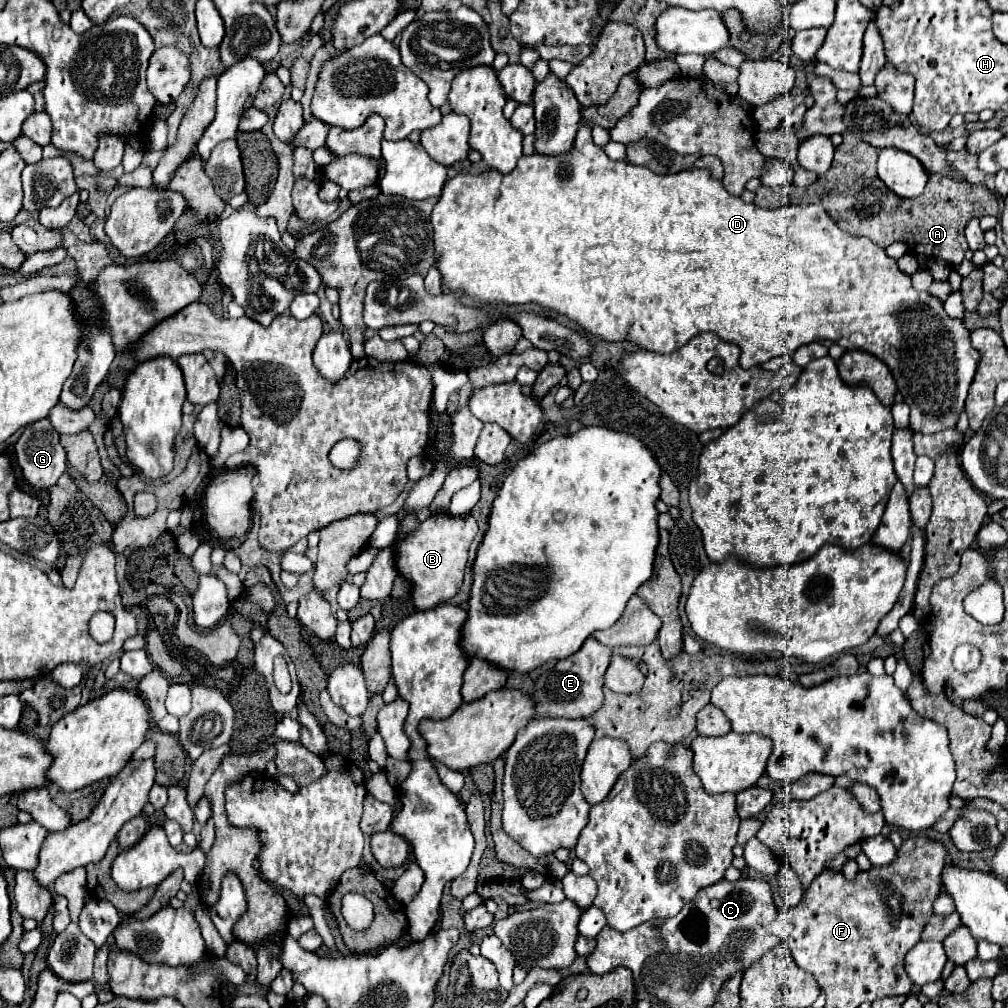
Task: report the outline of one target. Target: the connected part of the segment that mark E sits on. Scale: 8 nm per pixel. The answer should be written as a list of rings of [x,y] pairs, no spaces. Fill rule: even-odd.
[[[593,636],[581,646],[575,656],[559,660],[553,670],[545,672],[535,684],[533,696],[537,700],[535,718],[587,718],[603,704],[603,676],[611,662],[611,648],[603,646]]]

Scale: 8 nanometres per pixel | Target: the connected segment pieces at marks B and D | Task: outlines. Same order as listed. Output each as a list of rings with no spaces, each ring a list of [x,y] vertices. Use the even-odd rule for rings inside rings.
[[[449,512],[431,514],[419,524],[415,534],[401,538],[393,550],[397,572],[405,578],[411,588],[411,598],[417,610],[429,610],[437,604],[449,602],[463,584],[463,570],[469,556],[469,546],[477,534],[479,526],[473,514],[453,516]]]
[[[581,124],[577,130],[575,146],[571,152],[561,156],[521,156],[517,166],[509,174],[501,174],[499,170],[487,170],[479,176],[473,174],[457,174],[443,188],[439,202],[431,212],[431,224],[435,230],[435,250],[437,262],[435,266],[443,274],[443,282],[451,290],[461,290],[473,298],[477,298],[479,306],[497,306],[497,304],[529,304],[537,302],[541,308],[555,310],[565,314],[569,320],[577,322],[585,332],[599,336],[603,340],[631,340],[643,350],[651,352],[673,352],[685,346],[693,336],[701,332],[713,332],[719,338],[733,342],[739,346],[741,368],[761,366],[767,360],[783,354],[793,354],[799,346],[817,342],[817,340],[833,340],[845,350],[865,350],[883,360],[893,372],[899,392],[911,408],[911,430],[913,432],[941,432],[953,428],[959,420],[959,414],[965,406],[967,390],[973,382],[973,374],[977,370],[977,350],[971,346],[969,330],[961,320],[953,320],[945,314],[943,304],[935,300],[935,296],[927,292],[919,292],[911,286],[911,276],[903,274],[897,268],[897,262],[885,254],[883,248],[873,244],[869,238],[851,236],[841,230],[831,216],[817,204],[811,206],[781,206],[775,210],[757,208],[755,204],[743,202],[739,196],[733,196],[725,190],[719,180],[711,178],[707,170],[687,170],[677,174],[655,174],[647,170],[647,166],[633,166],[625,160],[611,160],[601,146],[595,146],[591,140],[591,128]]]

